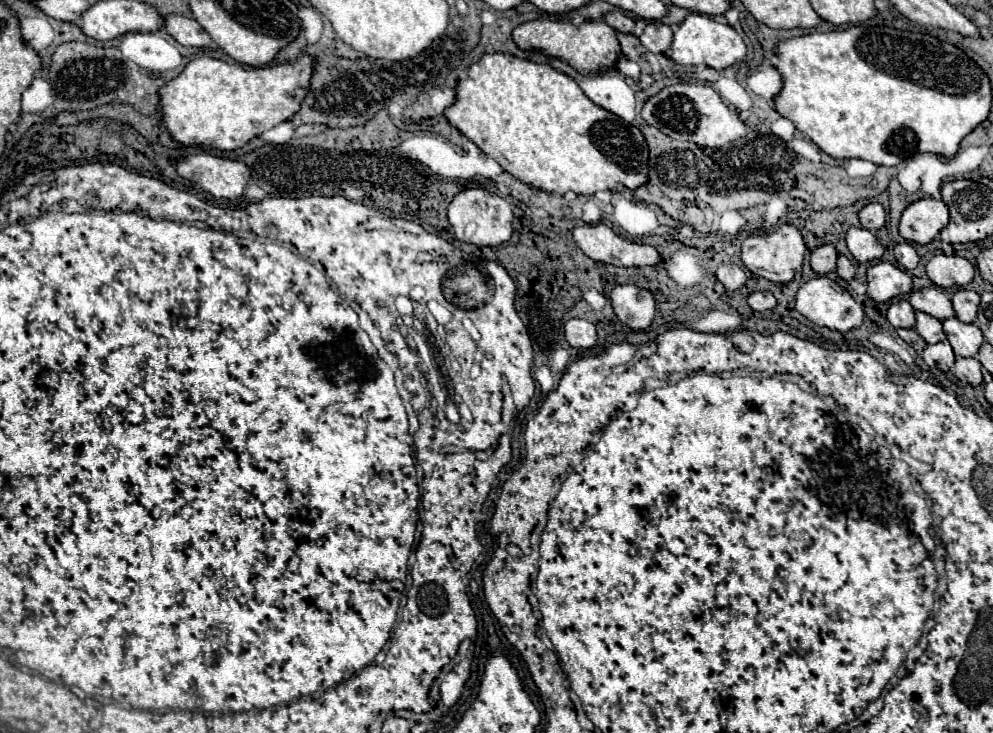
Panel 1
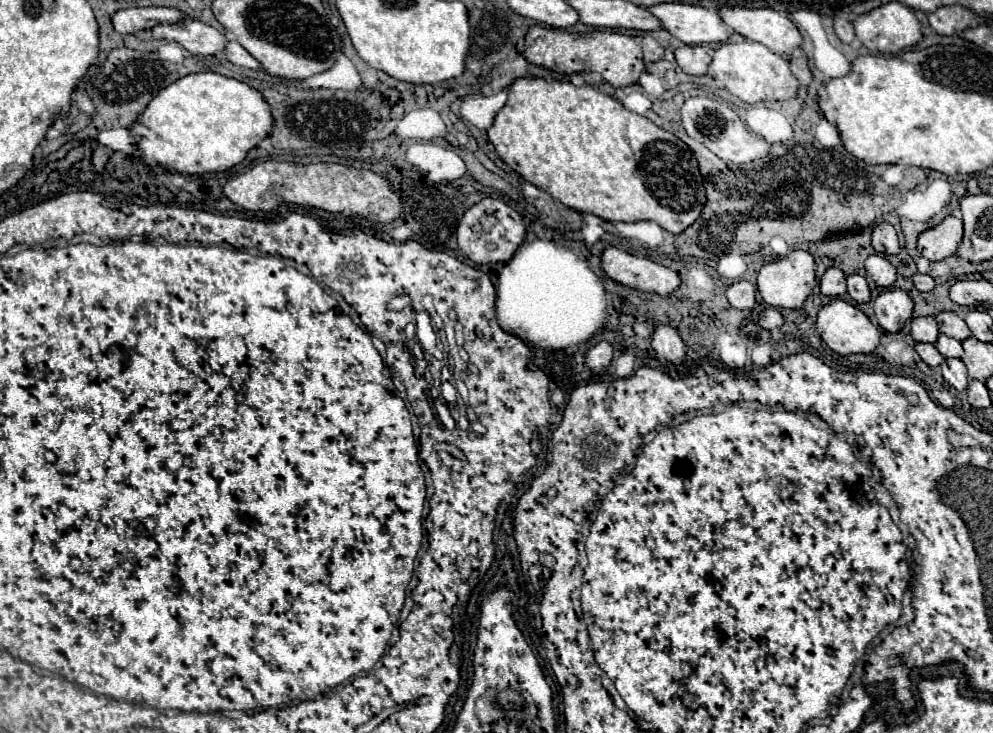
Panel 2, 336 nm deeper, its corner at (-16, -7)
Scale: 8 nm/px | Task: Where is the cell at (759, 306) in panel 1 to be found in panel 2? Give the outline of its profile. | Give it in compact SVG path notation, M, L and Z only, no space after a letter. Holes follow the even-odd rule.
M768 307L768 309L764 309L760 313L760 327L764 327L766 331L772 331L772 329L782 327L782 325L784 325L784 319L782 319L782 315L780 315L778 309Z

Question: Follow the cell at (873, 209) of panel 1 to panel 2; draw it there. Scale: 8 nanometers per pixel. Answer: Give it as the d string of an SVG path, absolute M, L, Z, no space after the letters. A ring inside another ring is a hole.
M880 223L878 227L874 227L872 231L872 247L876 253L882 255L896 255L900 251L898 245L898 235L894 231L894 227L890 223Z

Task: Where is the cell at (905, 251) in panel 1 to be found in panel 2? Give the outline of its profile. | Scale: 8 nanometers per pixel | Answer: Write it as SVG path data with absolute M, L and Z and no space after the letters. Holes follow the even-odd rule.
M916 273L916 275L912 277L912 283L914 283L914 287L916 287L918 291L932 291L932 289L936 287L934 279L932 279L930 275L922 275L922 273Z

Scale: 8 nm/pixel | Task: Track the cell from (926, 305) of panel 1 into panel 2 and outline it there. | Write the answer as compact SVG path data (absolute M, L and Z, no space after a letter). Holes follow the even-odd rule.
M944 311L944 313L938 313L936 315L936 321L938 321L938 327L944 335L948 337L954 337L958 341L964 341L968 337L972 337L968 325L964 323L964 319L952 311Z

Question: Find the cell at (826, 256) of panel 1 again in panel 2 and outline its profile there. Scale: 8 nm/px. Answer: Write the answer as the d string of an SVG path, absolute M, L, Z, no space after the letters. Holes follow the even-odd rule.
M830 267L820 279L820 291L826 297L840 297L840 295L844 295L846 293L846 275L840 269Z

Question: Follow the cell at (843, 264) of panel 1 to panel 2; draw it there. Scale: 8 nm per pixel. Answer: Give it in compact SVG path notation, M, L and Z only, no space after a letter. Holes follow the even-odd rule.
M850 275L848 277L848 293L856 303L868 303L870 301L870 287L862 275Z

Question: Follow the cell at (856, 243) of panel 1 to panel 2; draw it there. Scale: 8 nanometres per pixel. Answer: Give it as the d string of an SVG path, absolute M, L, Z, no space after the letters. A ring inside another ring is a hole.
M870 255L866 259L866 273L882 289L892 287L896 281L896 269L884 255Z

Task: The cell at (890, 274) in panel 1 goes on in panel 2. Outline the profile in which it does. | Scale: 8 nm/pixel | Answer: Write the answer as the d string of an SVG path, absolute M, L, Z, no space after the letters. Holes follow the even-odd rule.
M882 289L874 301L874 315L878 325L888 333L898 333L904 329L906 321L912 317L912 299L902 289Z

